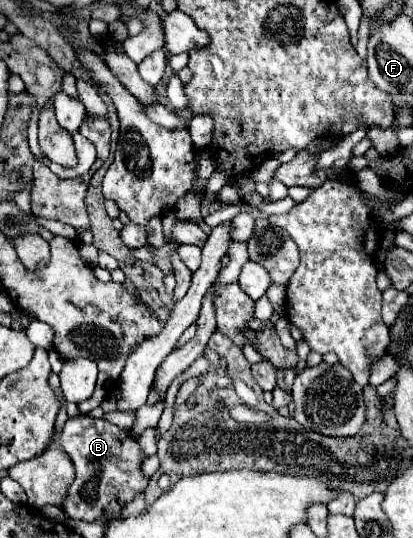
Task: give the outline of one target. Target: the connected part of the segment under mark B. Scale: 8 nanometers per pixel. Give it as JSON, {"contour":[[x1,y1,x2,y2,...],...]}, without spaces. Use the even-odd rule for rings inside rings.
{"contour":[[80,415,70,417,60,431,54,431,54,437,60,441,60,447,68,457,72,459,76,467,76,479,68,489,66,503,62,509,72,519,98,519,102,515,108,515,110,519,120,517,122,507,134,499,136,493,144,491,148,485,148,479,142,475,140,465,142,457,138,453,138,443,134,437,128,435,126,429,120,429,116,425,110,425,106,419],[136,447,136,461,134,461,134,449]]}

